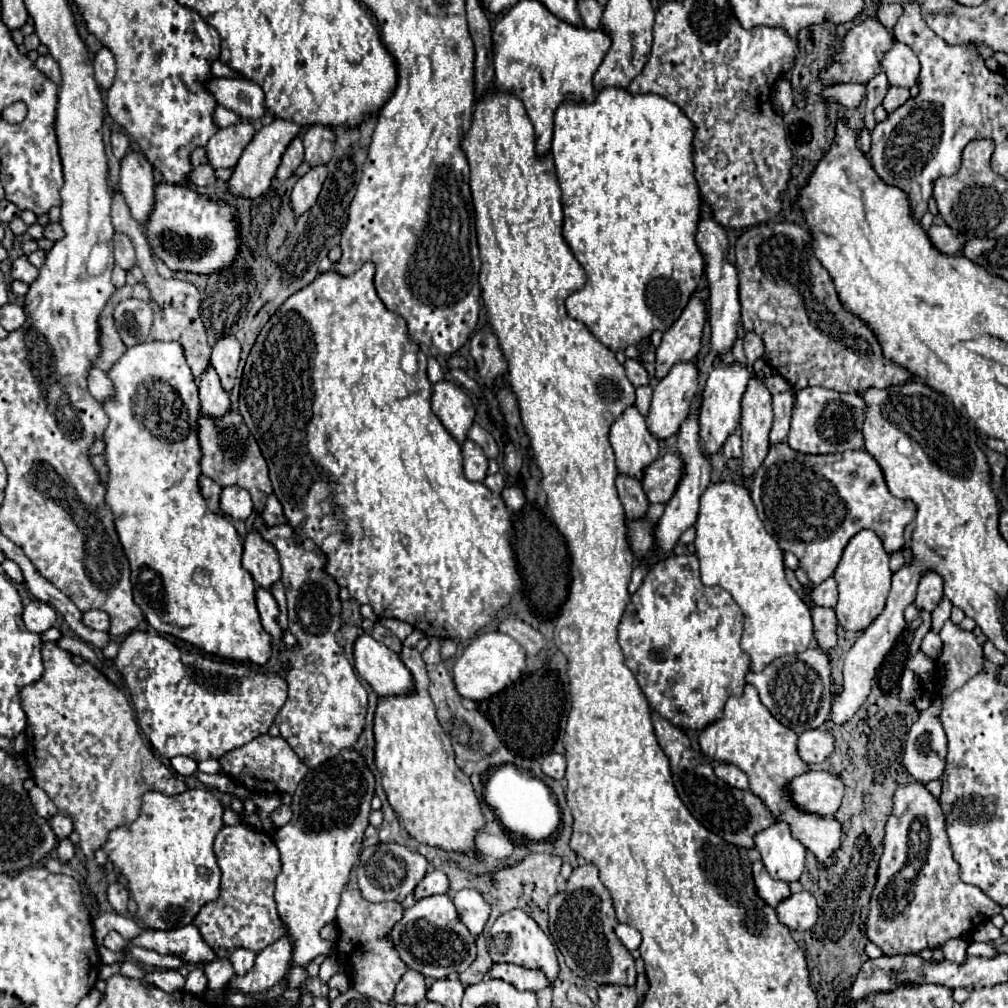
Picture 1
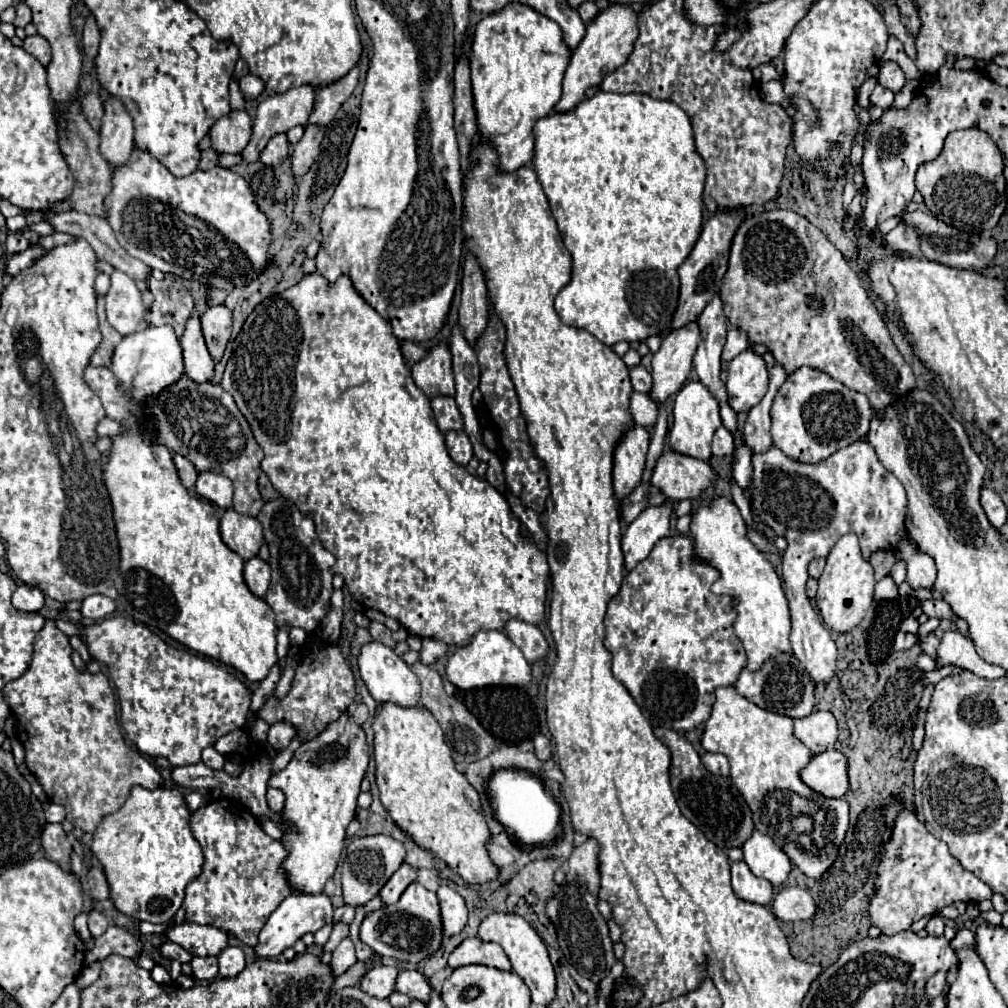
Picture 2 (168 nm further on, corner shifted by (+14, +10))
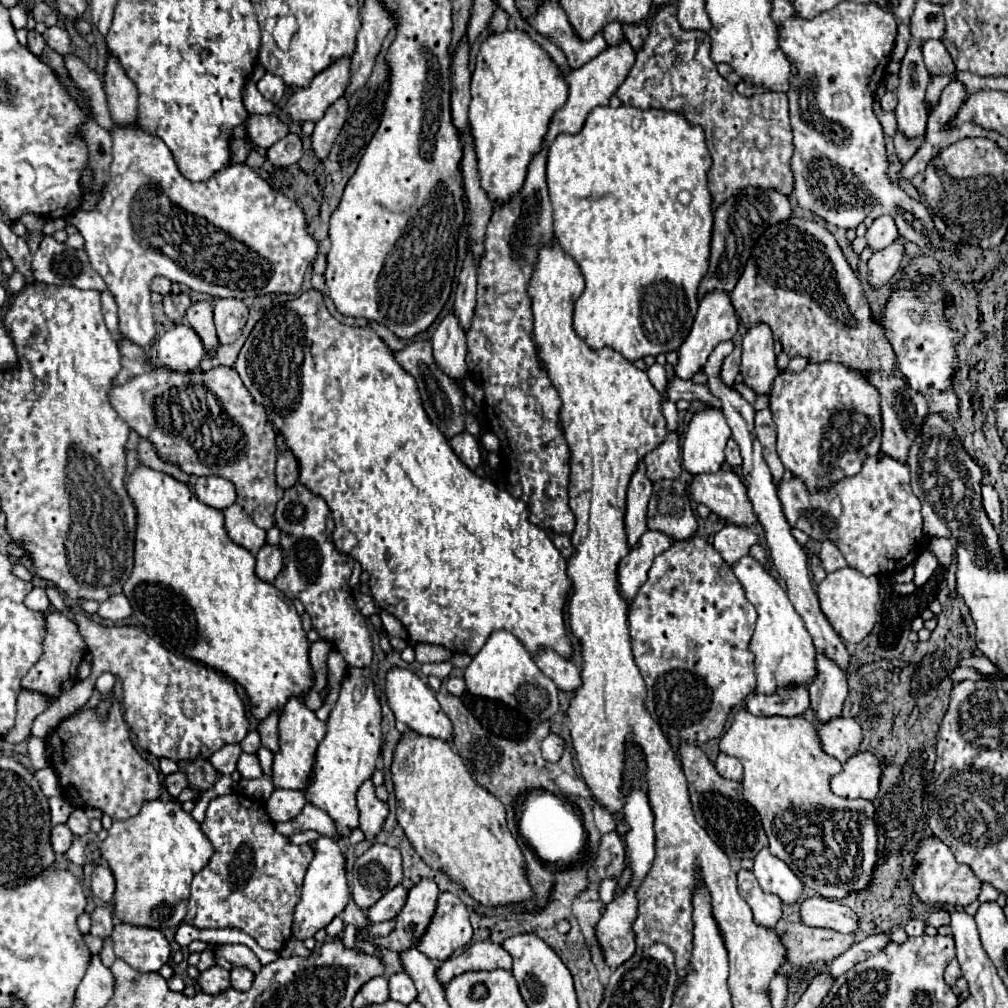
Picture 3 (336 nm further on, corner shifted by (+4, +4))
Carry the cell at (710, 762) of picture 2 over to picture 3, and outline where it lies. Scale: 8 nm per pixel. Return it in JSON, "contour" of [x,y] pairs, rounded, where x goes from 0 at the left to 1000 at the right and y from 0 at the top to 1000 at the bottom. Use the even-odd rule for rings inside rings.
{"contour":[[[714,748],[712,754],[710,754],[710,764],[712,764],[714,770],[718,770],[718,772],[736,774],[736,758],[734,758],[734,754],[730,754],[728,750]]]}

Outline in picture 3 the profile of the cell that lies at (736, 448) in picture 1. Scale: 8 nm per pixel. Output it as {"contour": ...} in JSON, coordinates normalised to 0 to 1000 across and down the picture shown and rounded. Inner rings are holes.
{"contour":[[[726,435],[720,440],[720,458],[724,462],[734,462],[736,460],[736,456],[734,456],[734,444],[730,444],[730,438]]]}

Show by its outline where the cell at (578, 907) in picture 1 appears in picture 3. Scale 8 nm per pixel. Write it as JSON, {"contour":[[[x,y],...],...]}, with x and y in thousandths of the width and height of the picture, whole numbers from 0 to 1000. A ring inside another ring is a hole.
{"contour":[[[603,825],[595,833],[593,849],[583,865],[585,875],[597,875],[603,869],[615,869],[621,855],[621,839],[613,825]]]}

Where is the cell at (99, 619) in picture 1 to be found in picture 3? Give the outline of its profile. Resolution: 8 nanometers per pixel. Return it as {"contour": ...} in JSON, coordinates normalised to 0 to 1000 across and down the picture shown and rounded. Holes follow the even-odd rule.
{"contour":[[[115,589],[99,599],[97,609],[101,613],[107,613],[107,615],[123,615],[131,609],[131,603],[129,603],[129,597],[123,589]]]}

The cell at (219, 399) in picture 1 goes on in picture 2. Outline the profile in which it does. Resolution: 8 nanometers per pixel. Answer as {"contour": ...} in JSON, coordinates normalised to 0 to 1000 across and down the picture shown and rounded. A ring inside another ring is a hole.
{"contour":[[[190,313],[185,321],[185,329],[179,335],[183,349],[183,369],[190,379],[208,379],[212,373],[212,357],[206,351],[198,329],[198,315]]]}

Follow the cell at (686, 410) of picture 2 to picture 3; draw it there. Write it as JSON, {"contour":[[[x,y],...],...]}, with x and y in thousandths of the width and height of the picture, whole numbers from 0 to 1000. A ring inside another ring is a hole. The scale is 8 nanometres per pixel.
{"contour":[[[698,405],[688,411],[677,440],[677,462],[687,470],[712,468],[718,460],[718,444],[724,425],[714,407]]]}

